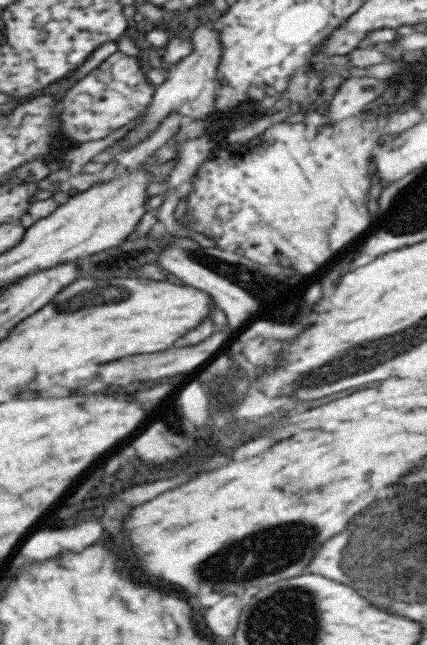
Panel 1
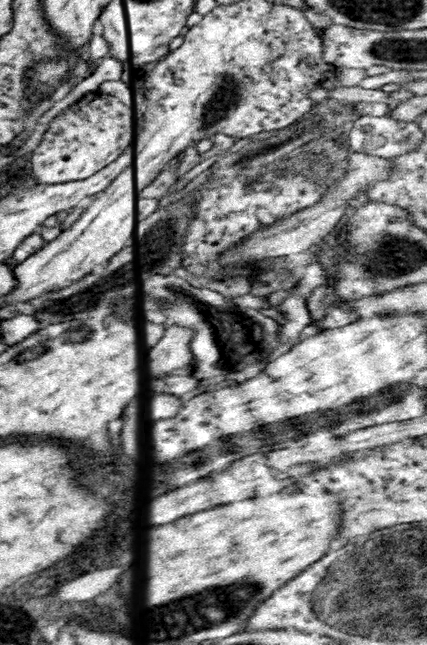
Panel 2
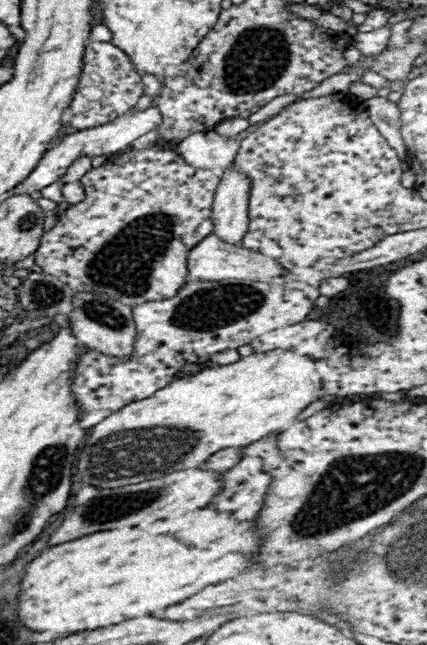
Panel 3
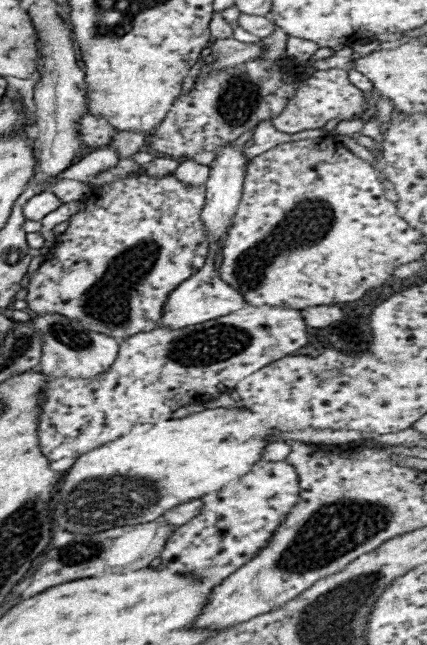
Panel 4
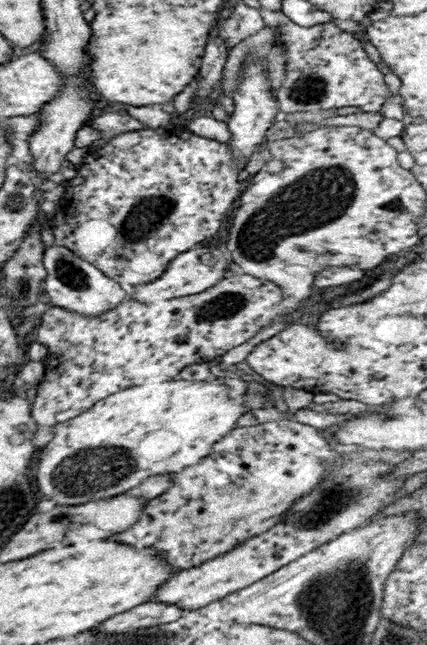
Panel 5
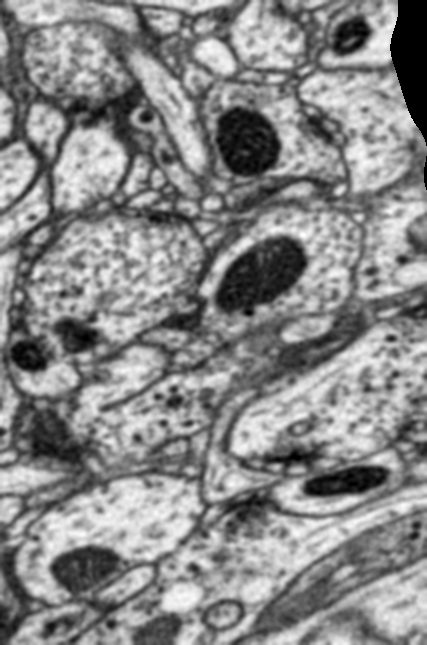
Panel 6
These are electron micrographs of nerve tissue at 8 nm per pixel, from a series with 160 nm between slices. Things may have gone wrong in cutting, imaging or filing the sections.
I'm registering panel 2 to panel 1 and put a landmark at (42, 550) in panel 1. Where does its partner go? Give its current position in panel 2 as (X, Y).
(53, 599)

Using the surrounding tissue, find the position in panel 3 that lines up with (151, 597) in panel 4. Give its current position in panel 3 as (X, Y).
(163, 559)

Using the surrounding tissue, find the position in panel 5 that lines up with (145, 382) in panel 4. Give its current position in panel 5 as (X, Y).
(147, 341)

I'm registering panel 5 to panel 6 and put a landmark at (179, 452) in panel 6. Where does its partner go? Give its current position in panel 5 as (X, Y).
(196, 367)

